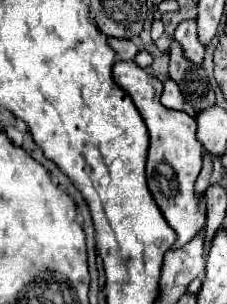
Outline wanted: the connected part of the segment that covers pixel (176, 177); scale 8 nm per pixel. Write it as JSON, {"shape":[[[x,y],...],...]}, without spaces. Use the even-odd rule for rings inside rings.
{"shape":[[[117,61],[113,65],[113,79],[115,83],[133,97],[137,111],[141,113],[147,129],[149,129],[149,157],[147,157],[147,187],[161,209],[169,227],[177,233],[177,241],[171,249],[179,249],[181,245],[189,243],[203,227],[205,221],[205,201],[199,199],[193,191],[195,179],[201,171],[201,153],[203,147],[195,137],[197,125],[195,119],[183,111],[171,111],[159,103],[163,83],[145,73],[145,69],[137,67],[133,61]]]}

